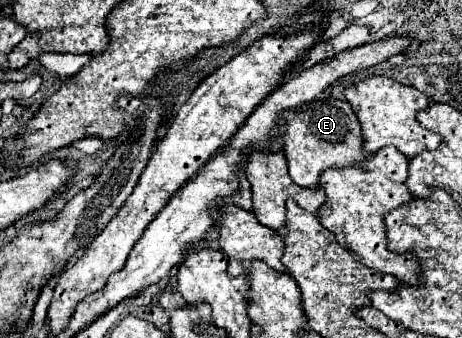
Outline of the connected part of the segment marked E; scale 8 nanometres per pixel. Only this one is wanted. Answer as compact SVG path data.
M329 96L329 100L311 102L301 112L285 112L285 118L287 130L283 136L283 152L289 164L289 176L297 186L315 190L317 186L321 186L319 178L325 170L349 168L365 160L361 126L347 100L337 100Z

